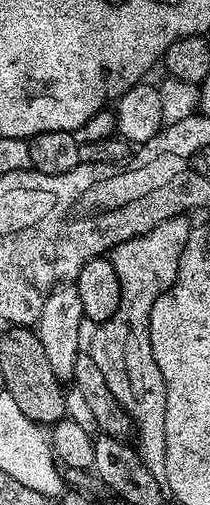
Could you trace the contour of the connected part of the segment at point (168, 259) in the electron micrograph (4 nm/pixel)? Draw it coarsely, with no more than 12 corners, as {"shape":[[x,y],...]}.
{"shape":[[173,216],[113,249],[117,313],[91,355],[167,485],[167,390],[149,315],[191,224]]}

